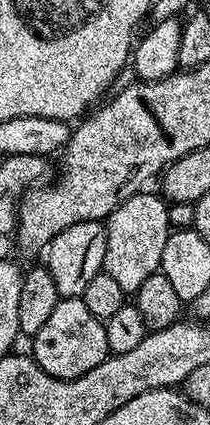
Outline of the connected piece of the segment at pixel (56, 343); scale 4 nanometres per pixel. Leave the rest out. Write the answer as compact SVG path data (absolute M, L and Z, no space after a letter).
M63 299L55 305L51 318L31 337L33 351L31 358L37 362L44 371L56 379L78 379L83 377L95 365L109 358L111 352L107 345L107 333L102 320L87 309L82 299Z

